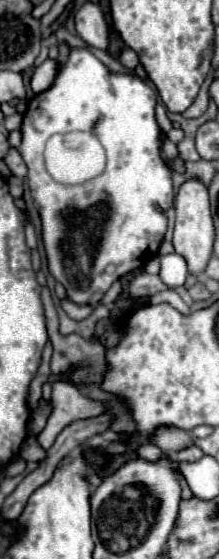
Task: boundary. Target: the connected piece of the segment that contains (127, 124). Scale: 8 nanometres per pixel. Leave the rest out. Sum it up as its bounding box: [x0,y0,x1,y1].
[17,48,173,306]

